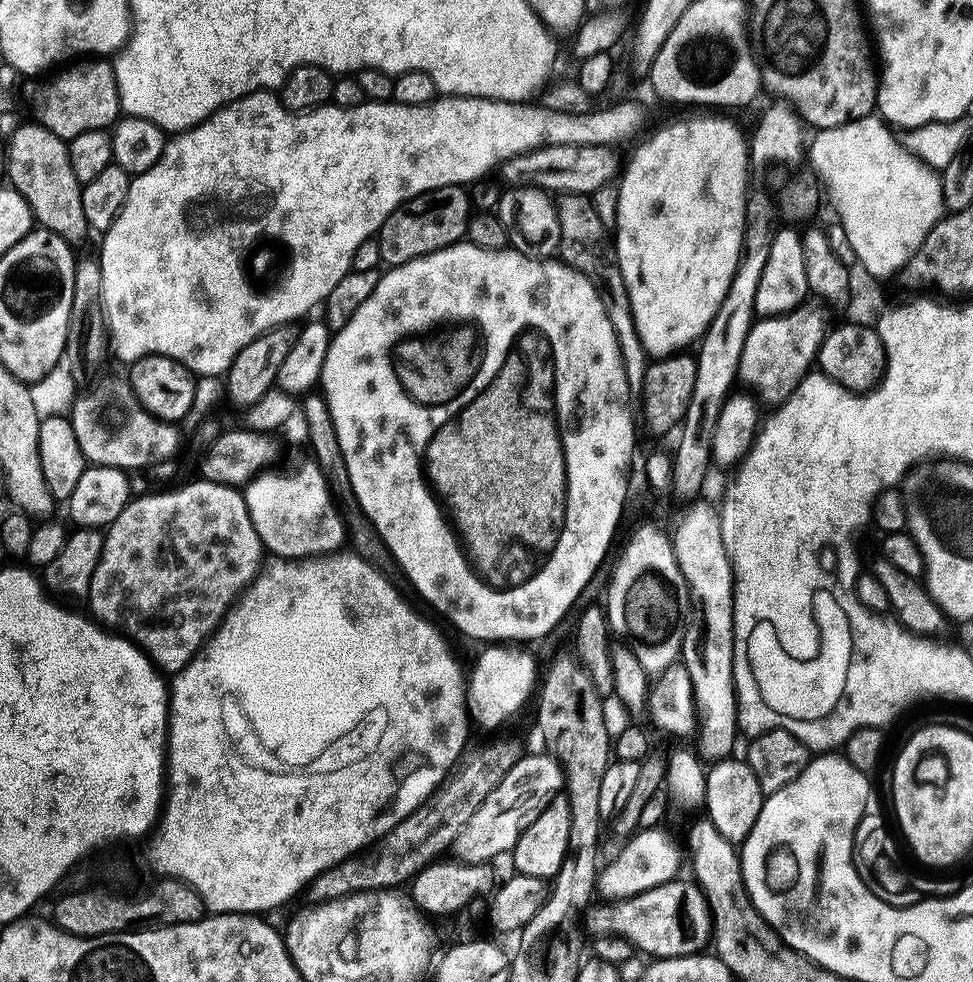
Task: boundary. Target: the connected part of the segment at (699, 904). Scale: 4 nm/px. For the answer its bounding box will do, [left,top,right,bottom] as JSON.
[583,878,714,958]

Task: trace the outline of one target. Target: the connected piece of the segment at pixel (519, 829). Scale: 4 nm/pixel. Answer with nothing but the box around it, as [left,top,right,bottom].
[450,755,564,864]

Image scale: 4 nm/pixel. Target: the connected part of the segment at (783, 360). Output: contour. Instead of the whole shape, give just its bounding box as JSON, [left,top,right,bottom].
[738,307,826,405]

